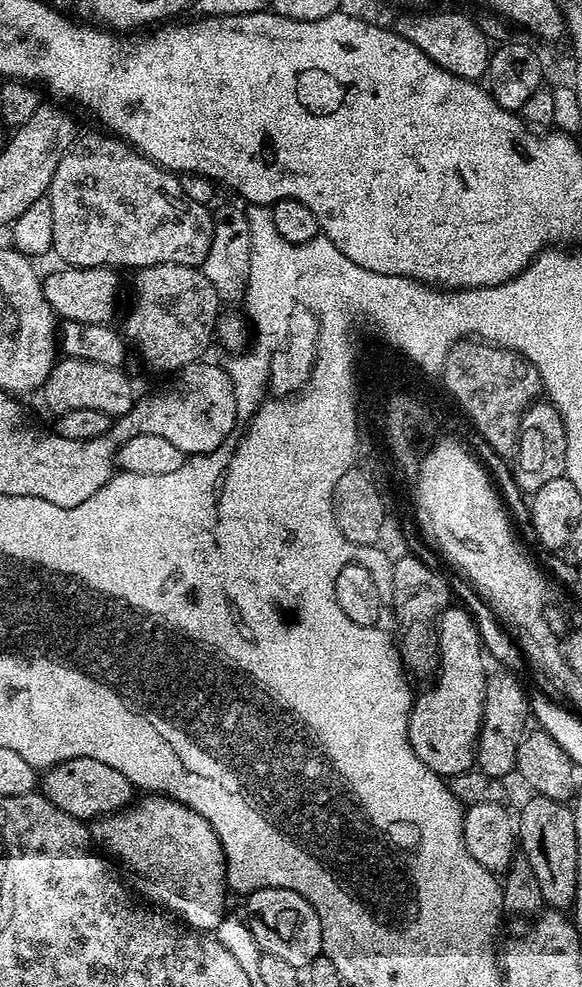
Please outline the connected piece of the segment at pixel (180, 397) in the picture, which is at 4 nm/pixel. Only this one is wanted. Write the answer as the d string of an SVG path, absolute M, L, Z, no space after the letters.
M199 360L175 373L166 384L148 393L145 397L139 397L126 415L115 419L114 424L124 424L132 428L132 435L155 434L165 438L184 452L186 456L200 455L213 452L232 434L237 420L237 399L234 395L234 386L230 382L229 374L225 367Z

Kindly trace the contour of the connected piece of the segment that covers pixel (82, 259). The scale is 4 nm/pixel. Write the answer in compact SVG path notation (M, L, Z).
M103 131L81 135L58 162L48 187L47 199L53 214L51 251L64 266L139 270L159 264L200 266L210 251L213 213L204 209L180 185L181 177L143 156L127 140Z

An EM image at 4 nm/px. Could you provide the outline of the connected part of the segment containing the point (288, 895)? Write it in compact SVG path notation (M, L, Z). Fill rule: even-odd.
M263 888L257 892L247 893L248 916L246 923L254 934L254 942L258 942L261 952L275 954L290 966L303 970L314 958L322 955L322 922L318 922L318 914L302 894L294 894L294 890L285 888Z

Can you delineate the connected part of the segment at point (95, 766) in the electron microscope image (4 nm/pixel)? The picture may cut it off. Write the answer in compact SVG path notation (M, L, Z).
M70 758L47 769L42 776L42 794L58 810L66 810L74 818L85 822L109 815L117 810L129 807L133 799L134 785L127 780L114 766L98 762L98 758Z

